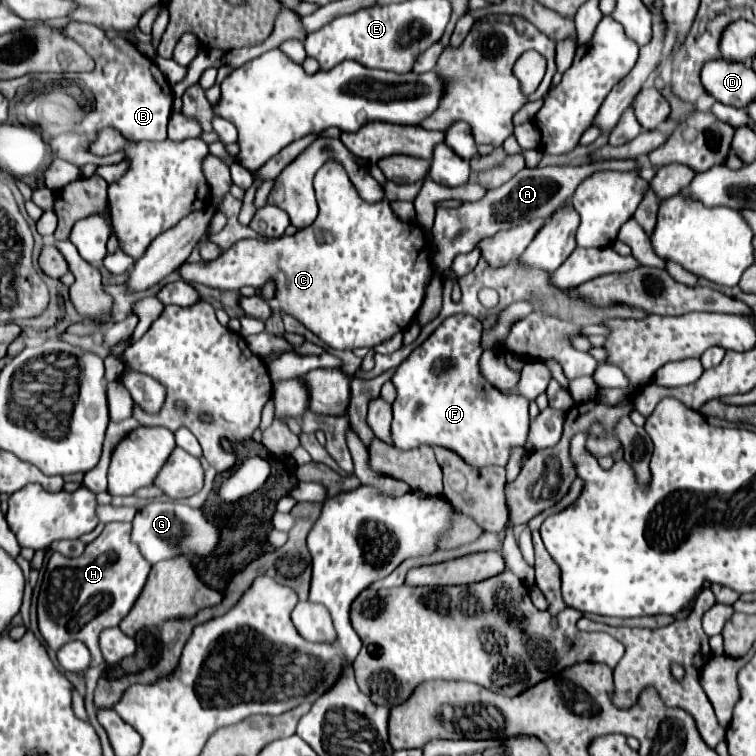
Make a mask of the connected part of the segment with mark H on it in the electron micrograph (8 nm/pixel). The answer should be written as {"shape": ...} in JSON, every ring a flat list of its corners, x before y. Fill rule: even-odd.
{"shape":[[110,522,80,556,68,558,60,552,50,556,38,596,38,626,44,642,52,650,58,650,72,640,80,640,88,646,94,666,104,662,98,648,98,636,104,628,118,626,128,614,140,596,150,570,150,564,130,540,130,528,128,522]]}

